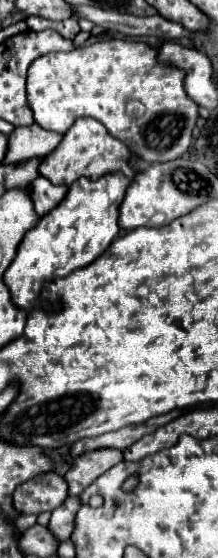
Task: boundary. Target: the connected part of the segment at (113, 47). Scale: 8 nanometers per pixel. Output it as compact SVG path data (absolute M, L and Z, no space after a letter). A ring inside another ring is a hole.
M104 39L70 53L38 57L28 71L26 95L34 123L46 131L62 135L78 117L92 117L146 163L162 163L188 153L192 147L198 105L188 99L182 81L184 71L160 65L154 47L140 41ZM132 99L144 103L142 117L130 119L126 115L126 103Z

